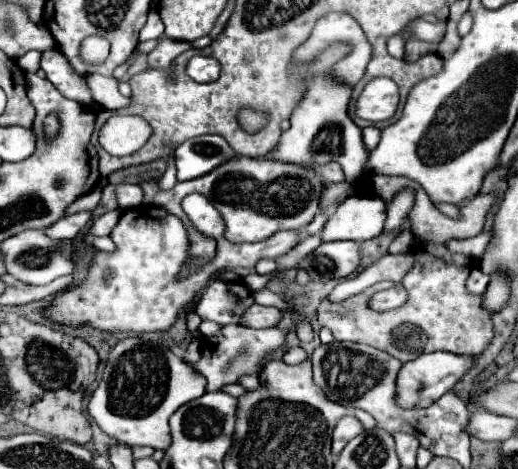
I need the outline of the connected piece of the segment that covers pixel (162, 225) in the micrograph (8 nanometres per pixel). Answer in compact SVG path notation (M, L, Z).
M135 207L123 211L119 223L111 231L111 239L117 245L115 253L99 251L89 277L83 285L73 287L71 291L59 295L45 315L65 325L91 325L111 333L117 331L135 331L151 333L169 329L177 313L193 301L193 297L221 271L233 267L255 267L261 257L281 257L289 253L299 241L301 231L277 231L265 241L235 245L223 241L223 247L217 249L215 257L195 269L189 277L179 279L181 269L187 267L189 255L189 237L181 219L159 209L159 207Z

